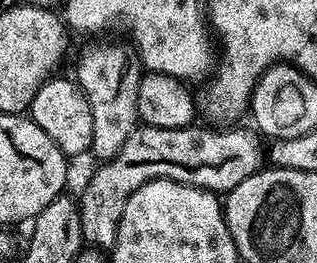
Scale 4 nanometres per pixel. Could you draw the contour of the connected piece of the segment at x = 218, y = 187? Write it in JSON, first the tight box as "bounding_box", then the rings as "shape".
{"bounding_box":[78,123,265,247],"shape":[[[192,123],[180,129],[170,129],[136,124],[117,153],[96,168],[85,191],[78,194],[84,242],[95,247],[114,245],[115,232],[119,229],[127,196],[146,181],[163,177],[166,181],[180,181],[198,189],[208,189],[216,195],[226,195],[233,187],[237,187],[237,183],[259,172],[265,161],[265,145],[263,149],[264,142],[254,128],[227,127],[222,133],[219,129],[198,129],[197,126]]]}

